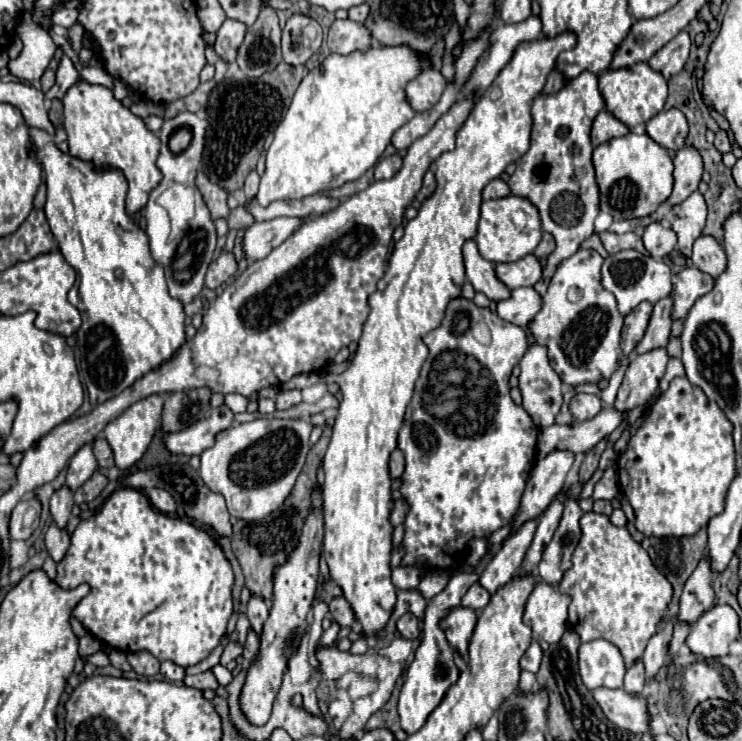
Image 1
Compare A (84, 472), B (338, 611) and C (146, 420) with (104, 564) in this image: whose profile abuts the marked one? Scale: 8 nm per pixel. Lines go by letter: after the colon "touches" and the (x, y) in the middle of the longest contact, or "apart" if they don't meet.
A: apart
B: apart
C: apart

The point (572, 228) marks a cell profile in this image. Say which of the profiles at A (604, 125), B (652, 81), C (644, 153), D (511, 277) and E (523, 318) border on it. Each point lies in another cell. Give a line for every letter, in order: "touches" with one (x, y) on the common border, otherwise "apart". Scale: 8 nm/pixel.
A: touches (591, 127)
B: touches (601, 92)
C: touches (596, 179)
D: touches (540, 279)
E: touches (537, 291)

